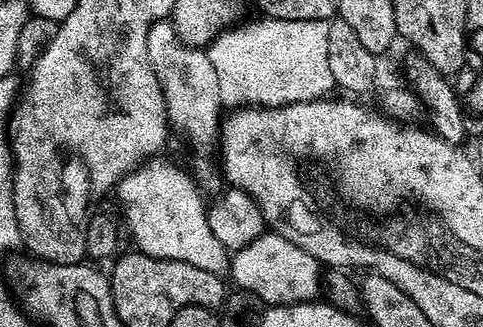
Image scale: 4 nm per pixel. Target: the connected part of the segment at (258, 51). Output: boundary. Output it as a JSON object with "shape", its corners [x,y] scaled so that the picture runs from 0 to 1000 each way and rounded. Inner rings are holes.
{"shape":[[[555,52],[534,55],[534,70],[507,70],[482,76],[472,89],[458,95],[443,110],[437,131],[431,135],[429,165],[445,199],[445,235],[453,235],[453,284],[458,287],[460,318],[468,330],[501,327],[584,327],[596,315],[634,315],[646,303],[671,303],[683,287],[681,275],[692,275],[694,257],[685,235],[685,199],[677,187],[677,89],[681,86],[675,61],[660,64],[586,64],[584,58],[561,58]]]}

